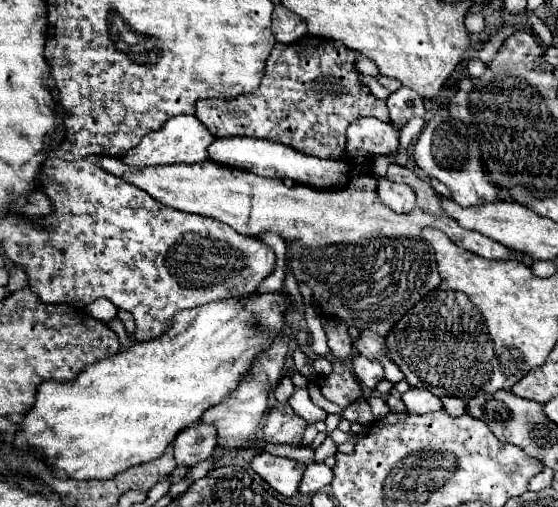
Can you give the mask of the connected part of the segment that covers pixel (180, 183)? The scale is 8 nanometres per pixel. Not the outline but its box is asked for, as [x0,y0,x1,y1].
[100,156,534,336]

